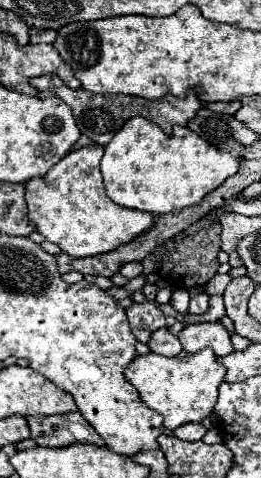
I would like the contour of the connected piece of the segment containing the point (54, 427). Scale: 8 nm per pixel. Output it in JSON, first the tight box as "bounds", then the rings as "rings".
{"bounds":[26,412,90,448],"rings":[[[80,412],[56,414],[56,416],[30,416],[26,420],[32,432],[32,440],[38,446],[48,446],[48,448],[64,448],[78,442],[70,432],[68,424],[80,422],[82,426],[90,426]]]}

